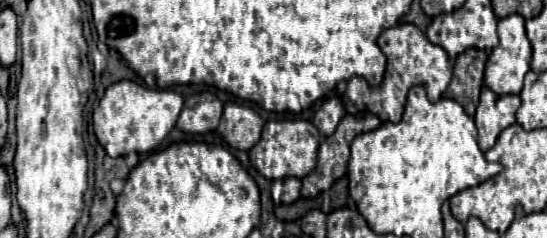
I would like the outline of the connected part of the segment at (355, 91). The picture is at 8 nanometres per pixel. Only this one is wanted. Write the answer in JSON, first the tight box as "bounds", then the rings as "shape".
{"bounds":[342,24,452,122],"shape":[[[398,24],[394,28],[388,28],[380,34],[378,46],[388,58],[388,68],[384,74],[384,80],[378,88],[370,88],[360,76],[354,76],[346,84],[346,92],[342,96],[344,108],[348,114],[360,114],[362,108],[376,114],[382,122],[398,122],[404,112],[406,94],[412,86],[424,86],[428,92],[430,102],[438,102],[442,94],[446,92],[450,78],[452,78],[452,66],[450,58],[444,48],[428,42],[426,34],[418,30],[414,24]]]}

